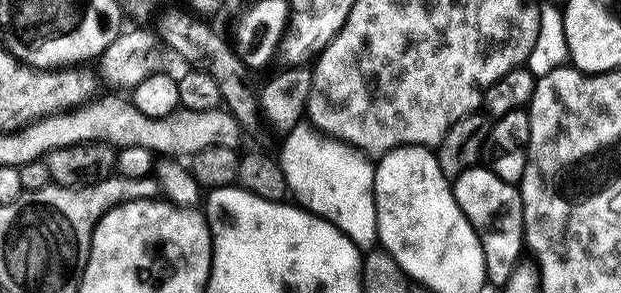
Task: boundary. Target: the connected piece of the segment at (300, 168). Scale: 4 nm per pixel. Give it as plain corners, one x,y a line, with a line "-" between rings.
308,123
292,127
283,139
278,162
285,173
291,198
304,210
333,223
356,247
375,248
378,240
372,188
376,176
373,160
340,140
321,135

